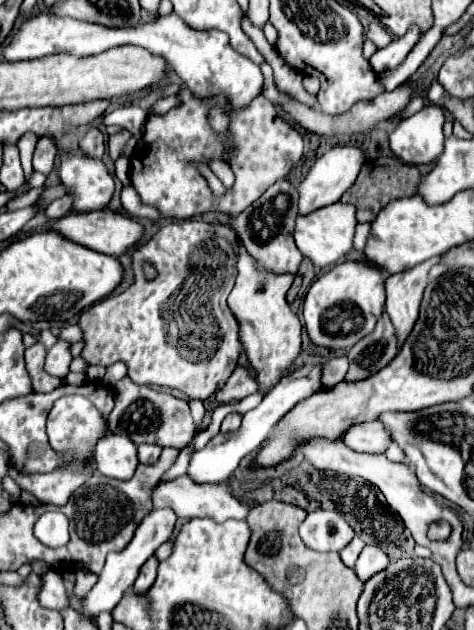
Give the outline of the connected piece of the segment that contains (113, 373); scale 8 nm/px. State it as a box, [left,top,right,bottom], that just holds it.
[102,363,126,385]

